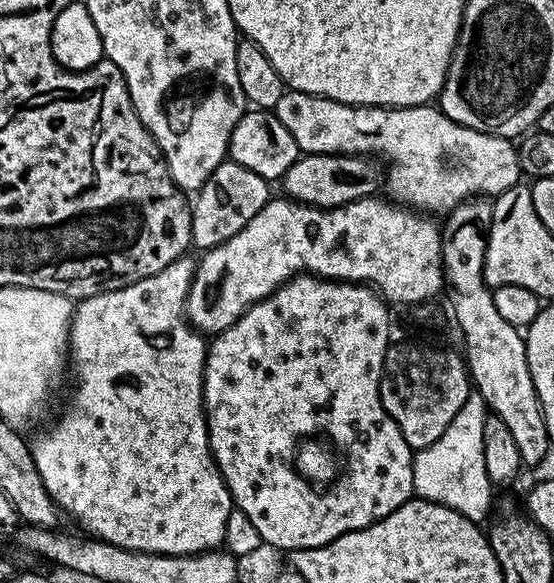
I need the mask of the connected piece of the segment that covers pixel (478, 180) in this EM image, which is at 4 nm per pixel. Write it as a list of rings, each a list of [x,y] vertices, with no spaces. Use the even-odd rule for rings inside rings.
[[[284,89],[281,100],[277,100],[273,113],[285,128],[289,128],[289,136],[297,140],[300,151],[303,154],[350,154],[352,156],[374,156],[385,163],[385,190],[396,203],[410,208],[416,212],[431,212],[427,210],[443,210],[450,212],[457,204],[461,204],[466,198],[477,198],[480,196],[498,196],[509,188],[520,185],[521,171],[519,168],[519,152],[516,143],[510,138],[502,138],[496,134],[486,134],[480,130],[474,130],[468,126],[457,124],[445,116],[438,105],[428,104],[425,106],[350,106],[344,102],[338,102],[332,98],[322,98],[320,94],[306,94],[300,90]]]

